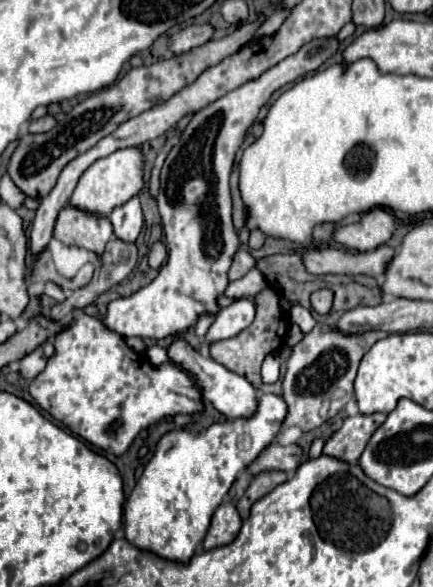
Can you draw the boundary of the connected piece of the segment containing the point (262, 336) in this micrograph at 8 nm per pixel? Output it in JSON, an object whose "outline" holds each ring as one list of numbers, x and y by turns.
{"outline":[[265,287,261,291,261,303,257,303,255,321,247,329,243,329,239,335,225,339,225,341,211,343,209,353,217,363,225,365,229,371,237,375,243,375,247,381,259,387,261,385,261,363,265,355,271,351,277,351,281,343,283,343,283,311,279,307,279,295,271,287]]}

